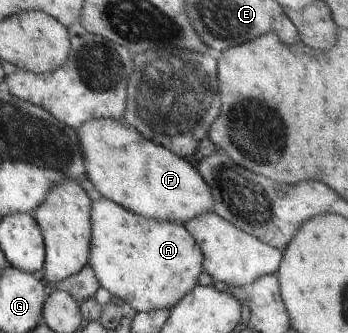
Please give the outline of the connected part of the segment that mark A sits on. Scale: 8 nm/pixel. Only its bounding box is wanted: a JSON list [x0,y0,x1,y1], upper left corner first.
[88,197,203,313]

